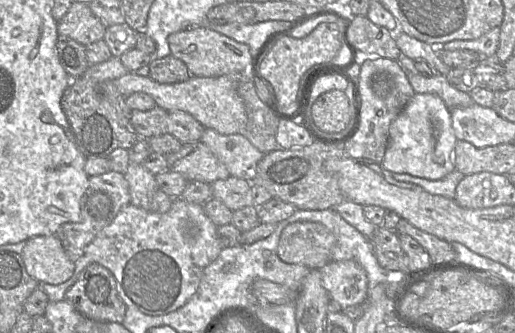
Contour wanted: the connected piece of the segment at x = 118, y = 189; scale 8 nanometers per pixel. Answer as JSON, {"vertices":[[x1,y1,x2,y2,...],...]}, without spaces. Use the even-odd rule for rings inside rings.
{"vertices":[[115,171,89,177,88,186,81,198,81,220,76,223,62,224,55,236,61,241,61,244,68,256,74,263,80,257,84,256,84,251,97,236,97,234,108,226,120,210,130,203,129,185,124,175]]}

